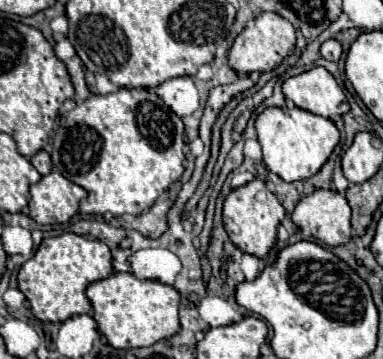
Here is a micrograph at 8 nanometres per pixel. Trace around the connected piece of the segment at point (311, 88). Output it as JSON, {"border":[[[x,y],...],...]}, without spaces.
{"border":[[[321,66],[291,76],[283,82],[283,94],[297,108],[335,120],[349,110],[349,102],[335,78]]]}

